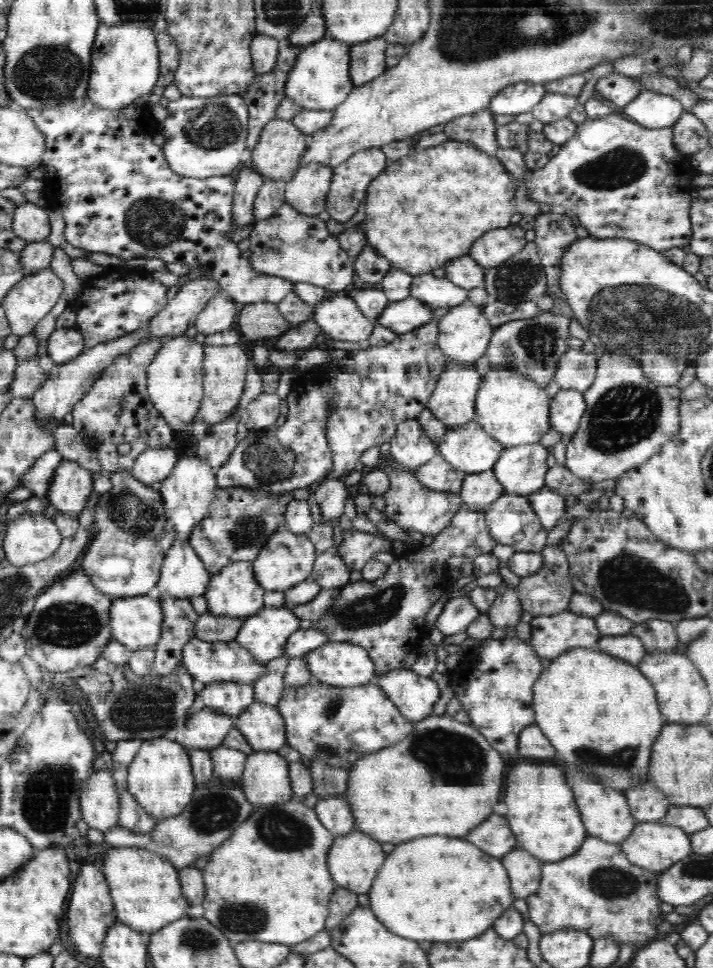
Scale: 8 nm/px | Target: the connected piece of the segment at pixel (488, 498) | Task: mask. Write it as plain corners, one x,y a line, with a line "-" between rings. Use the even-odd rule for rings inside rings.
486,470
480,474
466,473
459,492
463,504
467,505
470,510
482,511
504,493
504,487
493,470

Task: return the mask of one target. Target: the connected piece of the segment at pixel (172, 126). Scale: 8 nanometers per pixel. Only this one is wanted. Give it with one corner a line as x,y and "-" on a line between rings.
240,95
216,97
181,96
167,105
168,116
159,124
166,141
163,153
170,169
190,178
210,178
234,172
247,148
248,107

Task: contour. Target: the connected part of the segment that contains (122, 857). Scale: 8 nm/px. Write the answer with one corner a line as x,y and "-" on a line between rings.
111,848
103,857
104,874
111,888
116,918
141,933
156,933
187,916
191,902
183,894
179,869
166,858
140,848

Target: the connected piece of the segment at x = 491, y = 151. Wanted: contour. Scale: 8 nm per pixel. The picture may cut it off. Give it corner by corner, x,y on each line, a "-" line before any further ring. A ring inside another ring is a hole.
490,109
480,110
473,115
465,115
445,123
443,132
449,141
472,144
481,152
495,157
500,146
496,140
494,116

